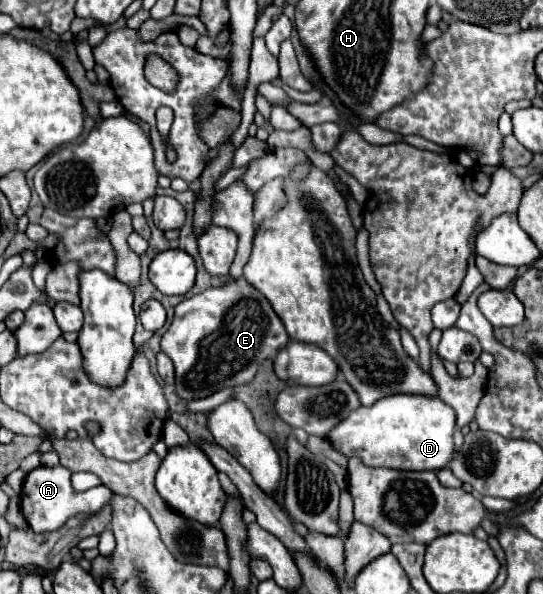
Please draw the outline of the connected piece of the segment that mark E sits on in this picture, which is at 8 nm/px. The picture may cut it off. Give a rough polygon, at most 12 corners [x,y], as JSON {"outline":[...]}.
{"outline":[[243,276],[183,300],[161,340],[175,392],[253,382],[287,342]]}

